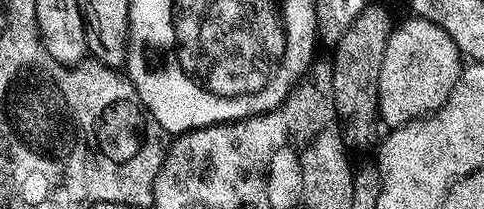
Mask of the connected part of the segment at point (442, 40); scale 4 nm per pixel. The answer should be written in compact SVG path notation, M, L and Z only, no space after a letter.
M407 17L398 28L389 32L384 49L384 61L380 64L380 81L378 82L378 119L386 122L387 128L403 127L413 119L422 119L439 111L448 101L448 93L456 85L464 66L464 56L458 50L456 42L440 27L431 21L417 17Z

